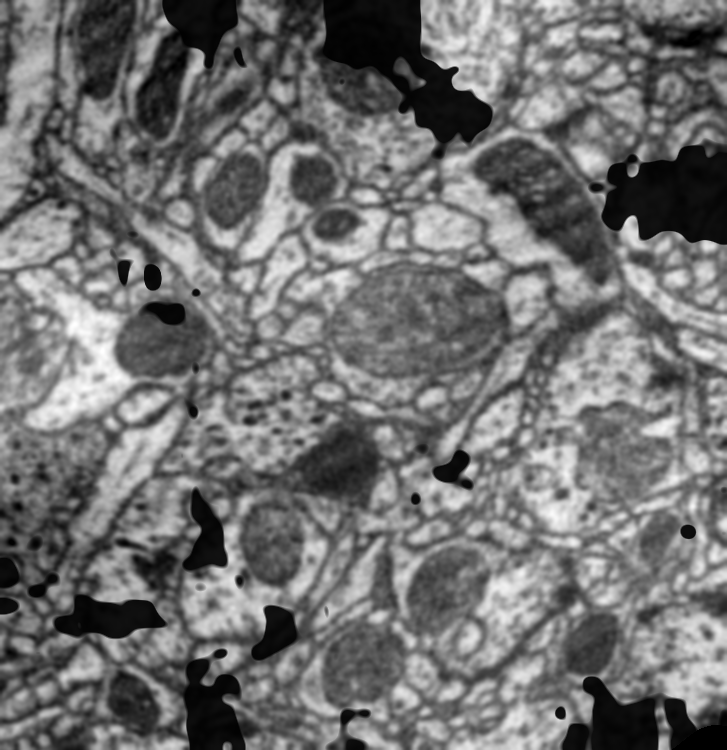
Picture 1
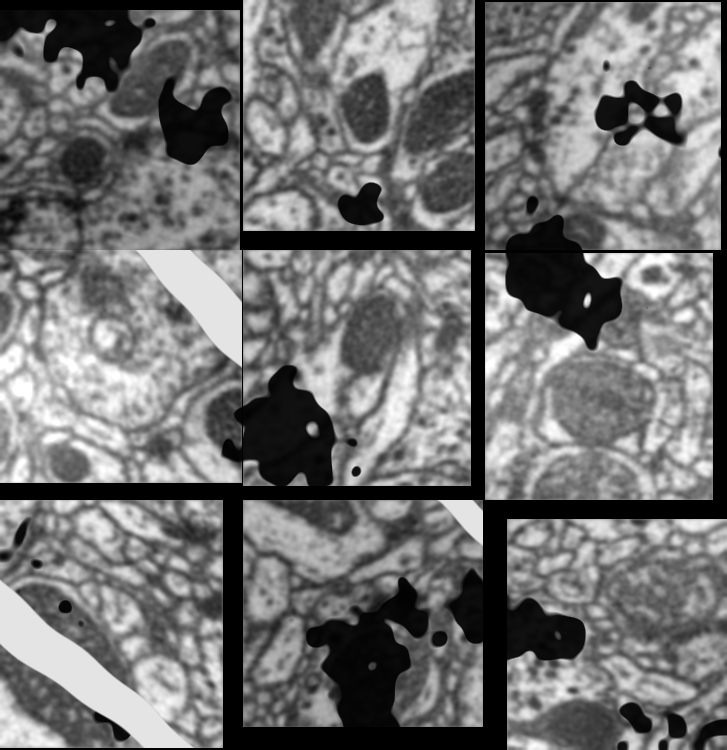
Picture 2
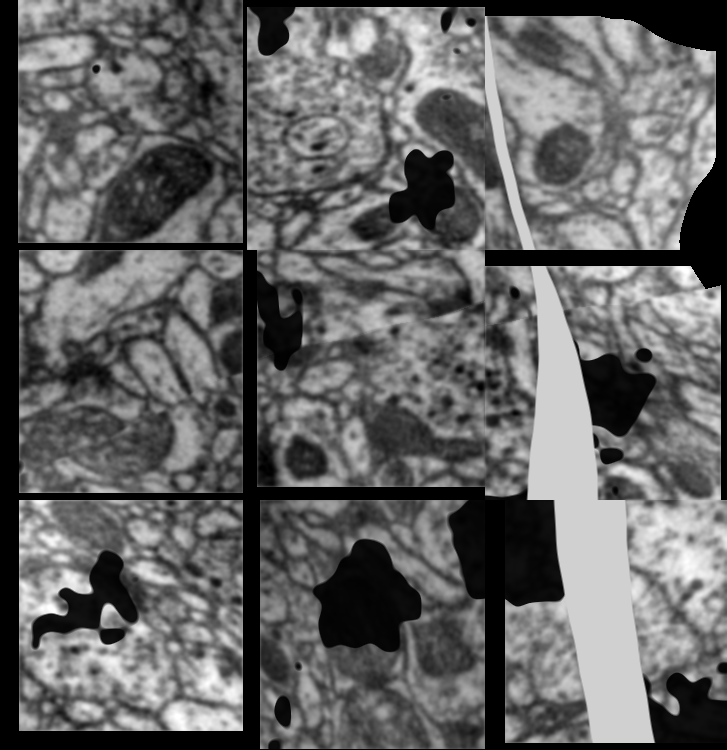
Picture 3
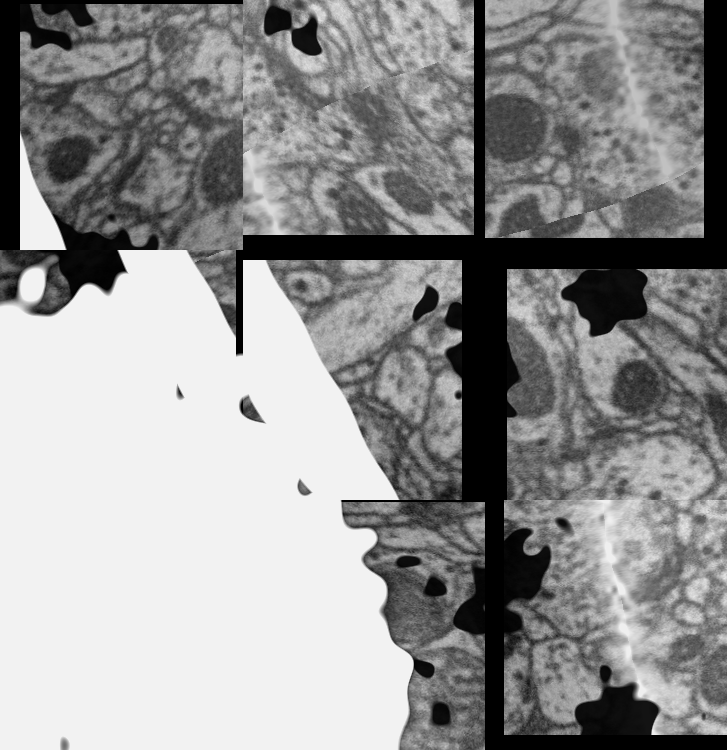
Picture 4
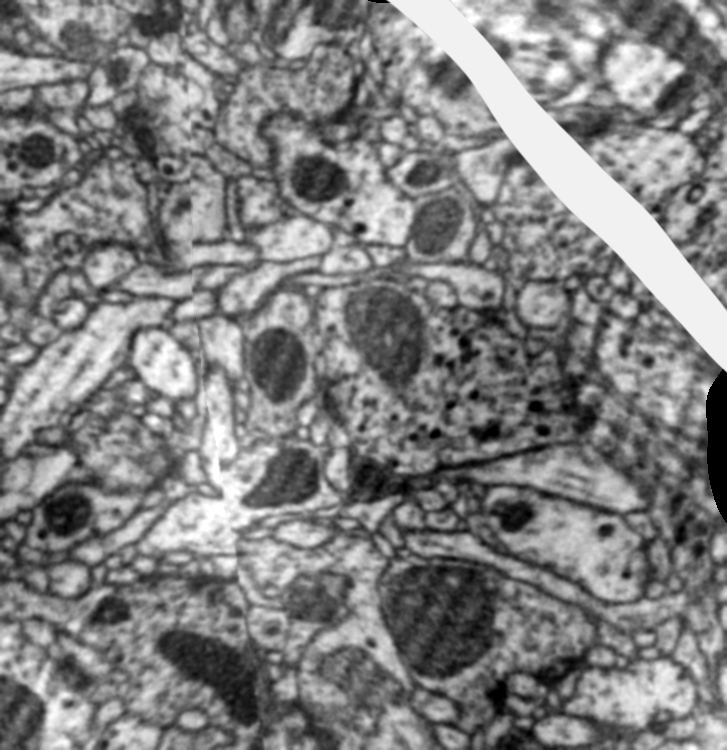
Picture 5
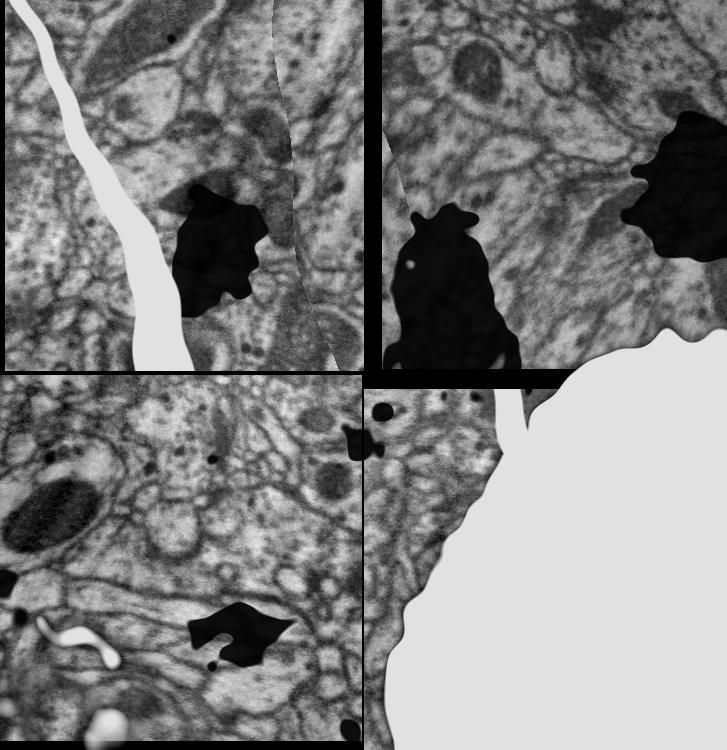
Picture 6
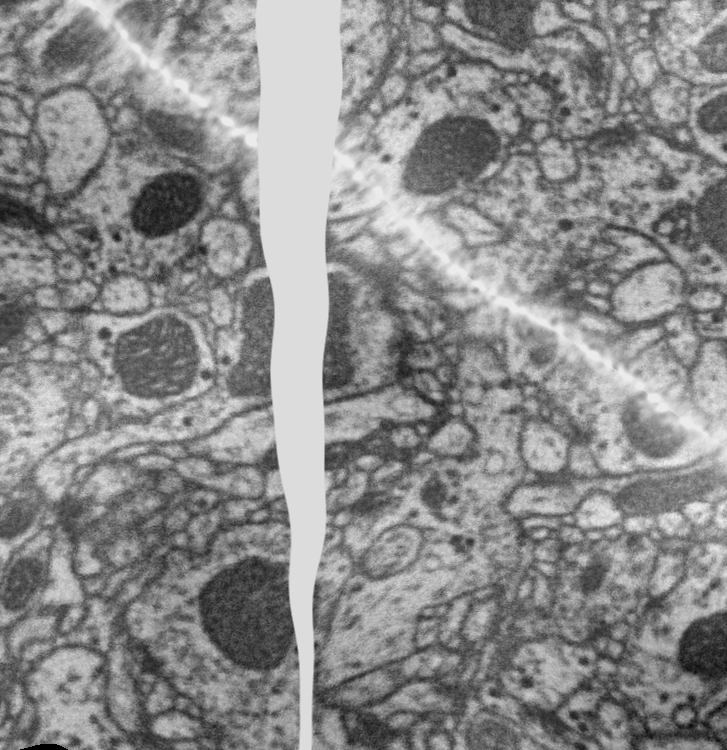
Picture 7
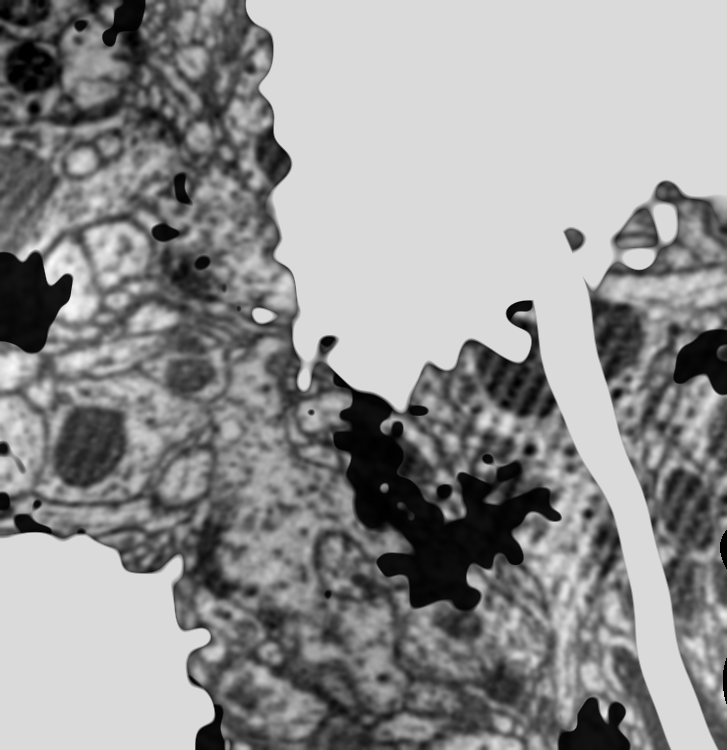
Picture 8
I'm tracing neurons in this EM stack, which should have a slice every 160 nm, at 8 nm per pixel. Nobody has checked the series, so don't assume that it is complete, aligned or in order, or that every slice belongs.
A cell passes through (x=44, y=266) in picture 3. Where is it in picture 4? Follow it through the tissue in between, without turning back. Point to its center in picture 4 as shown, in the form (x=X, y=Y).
(x=349, y=266)

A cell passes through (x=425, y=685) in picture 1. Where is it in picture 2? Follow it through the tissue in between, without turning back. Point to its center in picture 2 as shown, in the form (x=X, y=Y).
(x=668, y=408)

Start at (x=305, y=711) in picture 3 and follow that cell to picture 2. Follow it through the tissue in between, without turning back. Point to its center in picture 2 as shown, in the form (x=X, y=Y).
(x=683, y=449)

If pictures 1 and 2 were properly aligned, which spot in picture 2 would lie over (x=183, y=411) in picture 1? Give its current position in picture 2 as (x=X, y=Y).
(x=403, y=414)

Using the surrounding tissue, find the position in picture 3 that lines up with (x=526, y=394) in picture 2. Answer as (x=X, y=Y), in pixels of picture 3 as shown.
(x=424, y=644)

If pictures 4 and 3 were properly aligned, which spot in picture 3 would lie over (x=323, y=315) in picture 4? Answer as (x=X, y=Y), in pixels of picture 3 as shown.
(x=44, y=307)

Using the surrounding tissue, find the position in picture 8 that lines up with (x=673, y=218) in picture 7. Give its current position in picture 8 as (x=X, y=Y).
(x=63, y=204)

